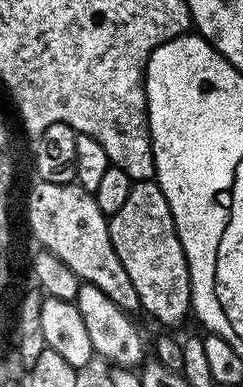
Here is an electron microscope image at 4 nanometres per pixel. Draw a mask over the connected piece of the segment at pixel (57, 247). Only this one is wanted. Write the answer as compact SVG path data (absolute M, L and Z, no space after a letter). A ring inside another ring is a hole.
M35 180L30 189L30 202L26 205L26 217L30 220L30 229L45 252L56 255L72 267L76 276L87 285L100 287L112 303L127 311L139 308L136 287L128 279L128 271L120 263L112 247L110 226L107 214L100 211L92 193L84 191L77 183L48 183Z

